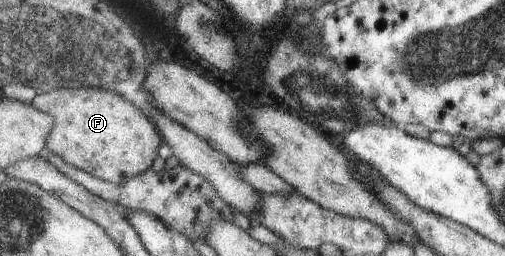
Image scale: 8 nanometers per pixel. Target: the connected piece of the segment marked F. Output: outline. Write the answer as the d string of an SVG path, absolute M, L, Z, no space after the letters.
M55 88L49 92L38 93L31 103L56 119L56 125L48 135L47 148L64 157L66 163L94 174L104 181L124 185L127 180L148 171L159 155L163 139L162 135L159 135L156 123L148 117L146 111L143 113L130 99L124 99L124 95L110 88Z

